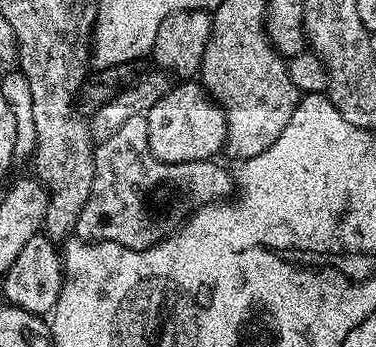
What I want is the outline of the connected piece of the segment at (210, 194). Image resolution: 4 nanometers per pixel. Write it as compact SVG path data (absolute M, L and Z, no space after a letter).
M139 116L138 118L130 118L123 126L112 135L111 138L99 141L95 145L94 151L94 186L90 186L90 198L86 202L86 206L82 210L82 214L78 214L78 222L74 233L75 239L85 242L97 244L98 242L118 242L127 248L134 250L142 250L143 248L151 248L154 244L159 244L162 240L167 240L173 232L177 231L183 225L184 221L197 212L199 208L204 208L208 204L214 204L223 201L225 198L231 197L234 192L234 176L230 171L227 172L222 165L216 164L215 159L211 160L195 160L194 162L178 162L177 164L167 164L158 158L154 158L154 154L150 150L150 138L148 137L148 117Z

